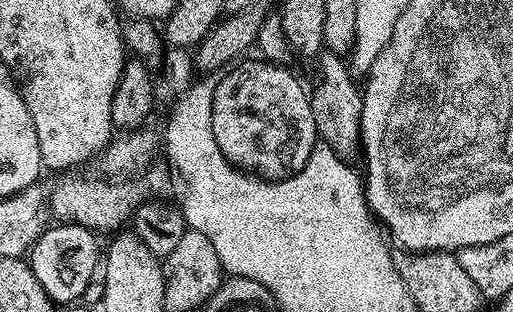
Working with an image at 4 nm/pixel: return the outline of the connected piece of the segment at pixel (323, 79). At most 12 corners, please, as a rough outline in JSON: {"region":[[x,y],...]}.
{"region":[[338,54],[316,58],[309,93],[318,138],[352,158],[362,90]]}

